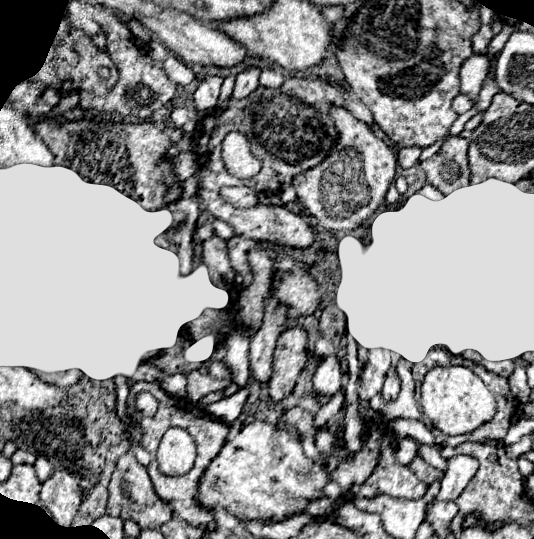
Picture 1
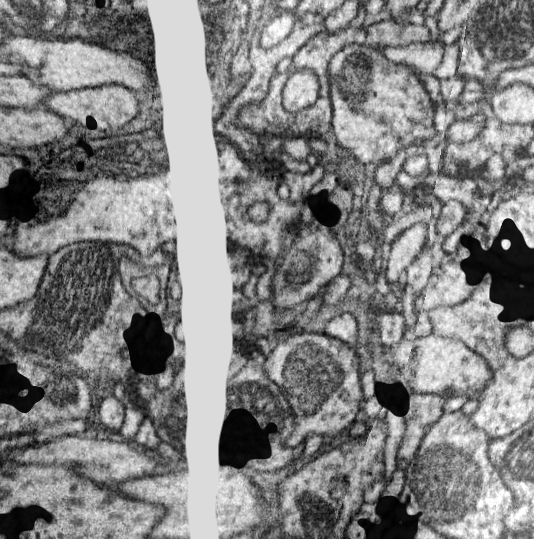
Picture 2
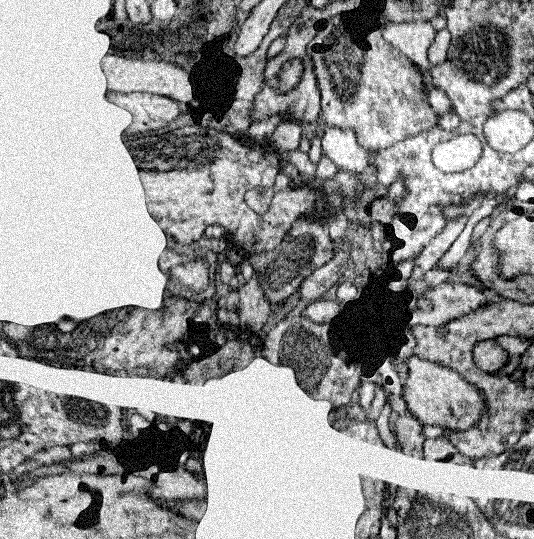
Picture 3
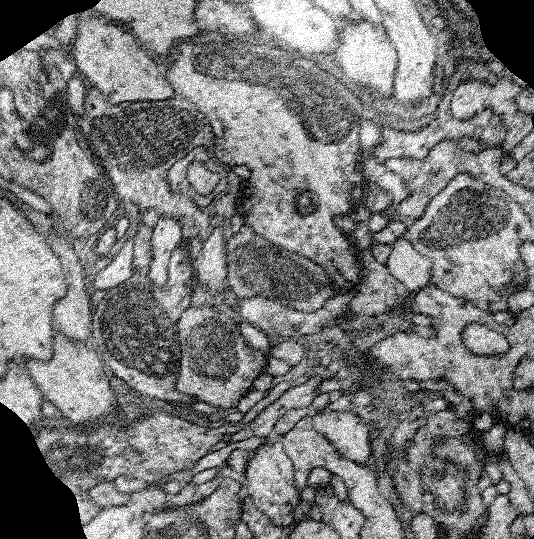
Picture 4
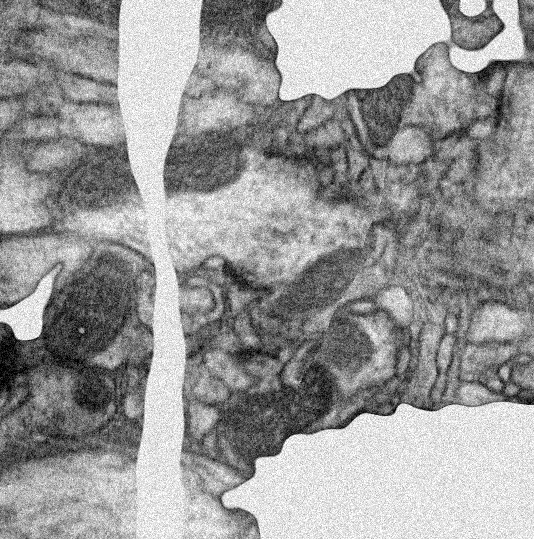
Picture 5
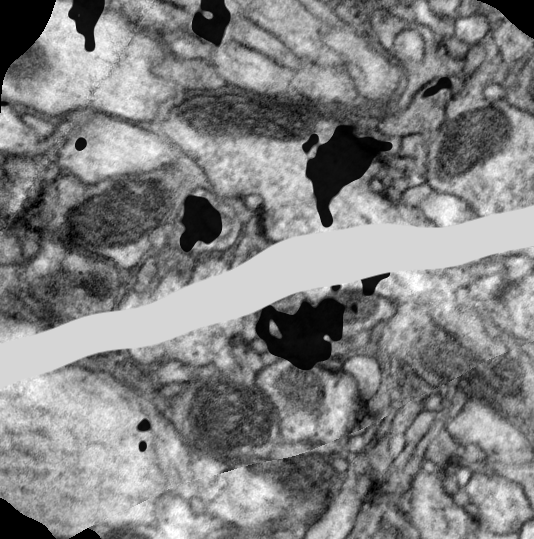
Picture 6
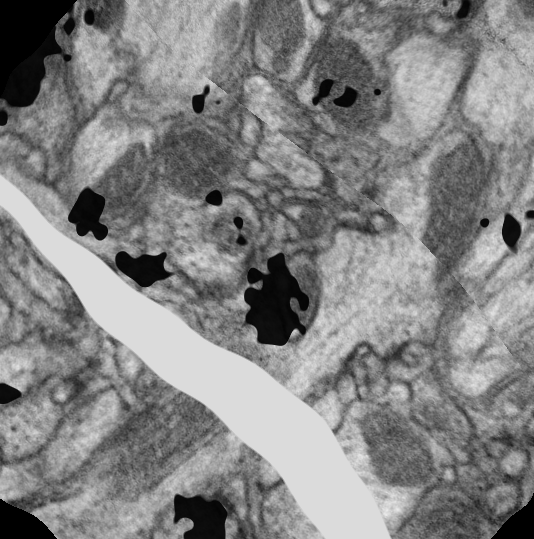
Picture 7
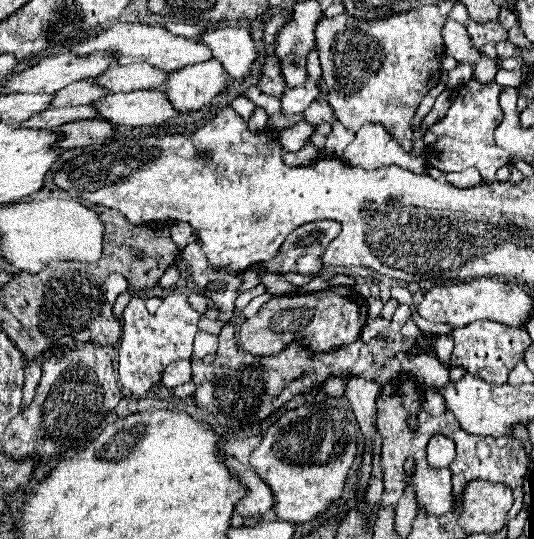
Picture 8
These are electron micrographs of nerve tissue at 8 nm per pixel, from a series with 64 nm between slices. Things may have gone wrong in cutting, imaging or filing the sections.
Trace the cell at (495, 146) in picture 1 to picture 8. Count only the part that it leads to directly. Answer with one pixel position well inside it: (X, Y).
(486, 504)

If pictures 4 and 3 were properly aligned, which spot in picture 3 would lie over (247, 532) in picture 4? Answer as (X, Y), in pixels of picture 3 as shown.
(480, 457)

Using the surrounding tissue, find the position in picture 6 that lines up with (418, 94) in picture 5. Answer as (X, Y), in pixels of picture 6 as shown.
(473, 172)

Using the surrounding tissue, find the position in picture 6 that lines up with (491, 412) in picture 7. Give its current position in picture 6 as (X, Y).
(418, 59)

